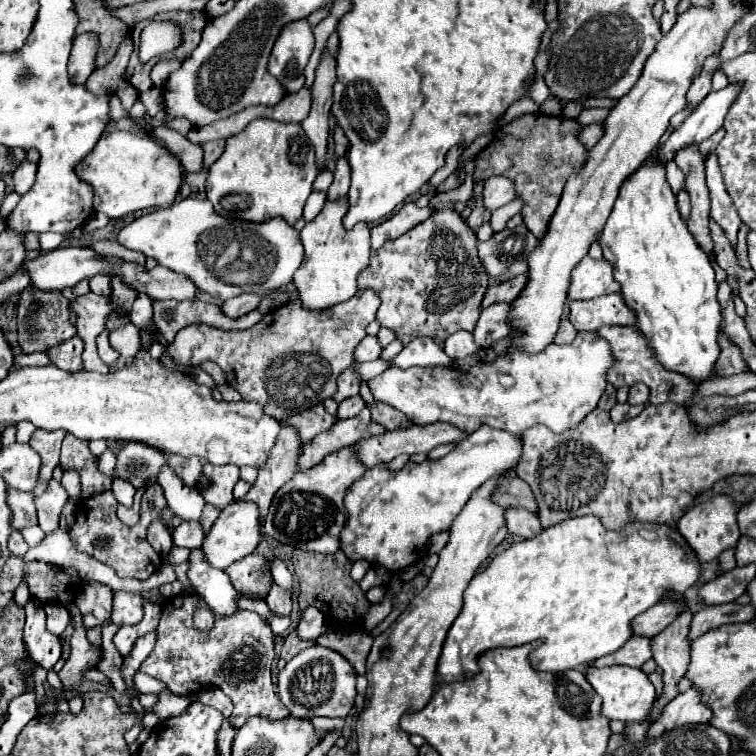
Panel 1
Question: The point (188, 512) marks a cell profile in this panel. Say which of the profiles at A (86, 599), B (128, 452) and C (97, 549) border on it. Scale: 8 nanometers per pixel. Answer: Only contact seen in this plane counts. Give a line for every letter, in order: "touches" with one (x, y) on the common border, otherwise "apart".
A: apart
B: touches (159, 472)
C: touches (163, 493)

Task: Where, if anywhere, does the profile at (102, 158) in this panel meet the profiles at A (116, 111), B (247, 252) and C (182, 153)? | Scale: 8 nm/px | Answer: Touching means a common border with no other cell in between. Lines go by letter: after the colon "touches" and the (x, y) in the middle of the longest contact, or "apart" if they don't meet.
A: touches (120, 118)
B: touches (165, 206)
C: touches (175, 157)

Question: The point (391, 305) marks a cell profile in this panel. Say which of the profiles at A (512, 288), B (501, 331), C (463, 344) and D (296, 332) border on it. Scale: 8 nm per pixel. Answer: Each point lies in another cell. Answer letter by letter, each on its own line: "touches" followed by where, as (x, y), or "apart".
A: touches (483, 295)
B: touches (477, 319)
C: touches (455, 332)
D: touches (378, 298)

